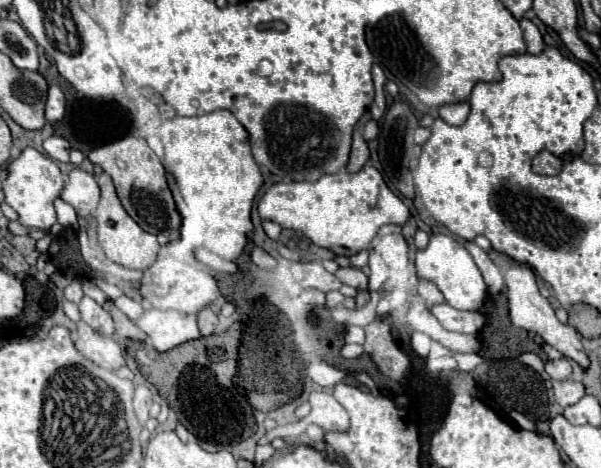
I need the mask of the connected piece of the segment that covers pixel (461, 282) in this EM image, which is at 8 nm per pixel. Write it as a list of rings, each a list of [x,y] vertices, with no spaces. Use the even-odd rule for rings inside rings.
[[[438,233],[438,235],[430,237],[428,247],[424,251],[416,253],[416,273],[422,279],[434,281],[438,285],[438,289],[444,293],[448,305],[452,305],[456,309],[474,311],[484,303],[484,299],[488,295],[484,279],[472,259],[472,255],[468,253],[468,249],[460,241],[456,241],[450,235]]]

